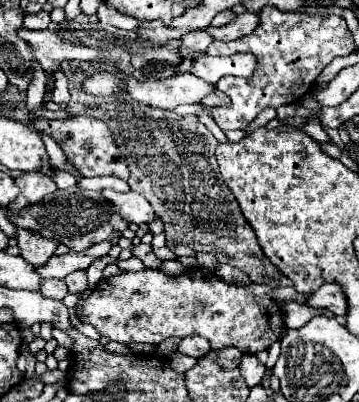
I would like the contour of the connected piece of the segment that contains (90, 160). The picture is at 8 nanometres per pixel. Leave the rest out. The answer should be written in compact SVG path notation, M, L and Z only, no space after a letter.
M71 115L69 119L35 119L33 121L35 129L47 133L49 137L53 137L59 147L63 149L65 157L67 157L67 163L71 167L75 167L75 171L81 175L81 177L101 177L101 175L115 175L123 181L129 179L129 169L127 169L127 161L123 157L123 153L119 153L111 133L109 133L109 127L95 119L95 117L89 117L89 115Z

